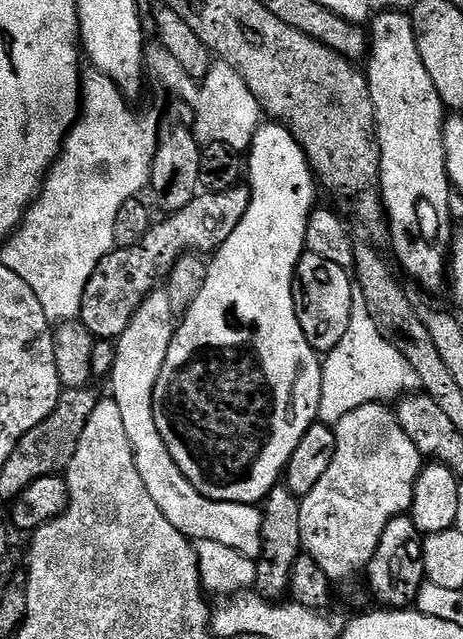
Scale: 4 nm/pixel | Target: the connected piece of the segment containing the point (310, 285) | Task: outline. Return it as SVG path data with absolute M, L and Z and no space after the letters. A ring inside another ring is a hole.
M303 253L294 283L294 303L300 328L304 328L304 336L312 349L328 352L344 340L344 332L348 332L348 320L352 316L352 292L355 289L347 267L332 264L332 260L324 260L324 256Z

